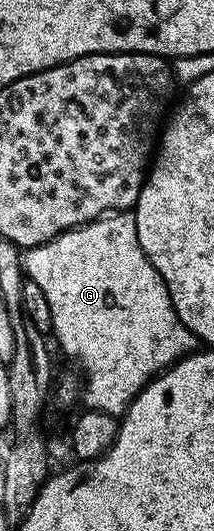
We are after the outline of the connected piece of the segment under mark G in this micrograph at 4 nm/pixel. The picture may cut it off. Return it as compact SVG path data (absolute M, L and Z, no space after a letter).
M109 213L84 227L64 231L49 243L27 248L22 258L25 276L46 293L52 314L51 334L84 370L82 403L84 399L87 410L123 416L150 380L197 350L196 335L182 325L158 269L138 241L135 214Z

